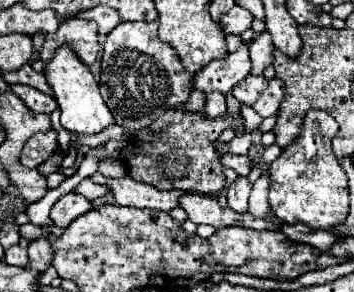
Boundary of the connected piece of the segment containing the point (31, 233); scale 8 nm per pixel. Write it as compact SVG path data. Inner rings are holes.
M27 223L27 225L19 227L19 233L21 233L23 239L27 239L27 241L35 241L35 239L39 239L39 235L43 235L43 229L37 227L37 225Z

